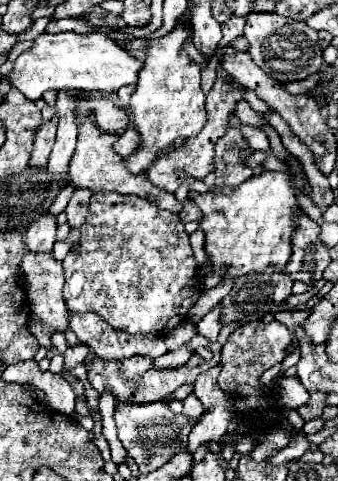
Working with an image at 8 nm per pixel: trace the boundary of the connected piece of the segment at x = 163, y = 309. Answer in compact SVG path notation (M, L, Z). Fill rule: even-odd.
M93 193L85 223L79 227L79 253L69 253L63 261L65 287L63 299L71 313L99 313L113 329L135 333L167 333L187 319L189 307L199 299L201 285L197 279L197 261L193 257L189 235L177 213L159 209L137 195Z

